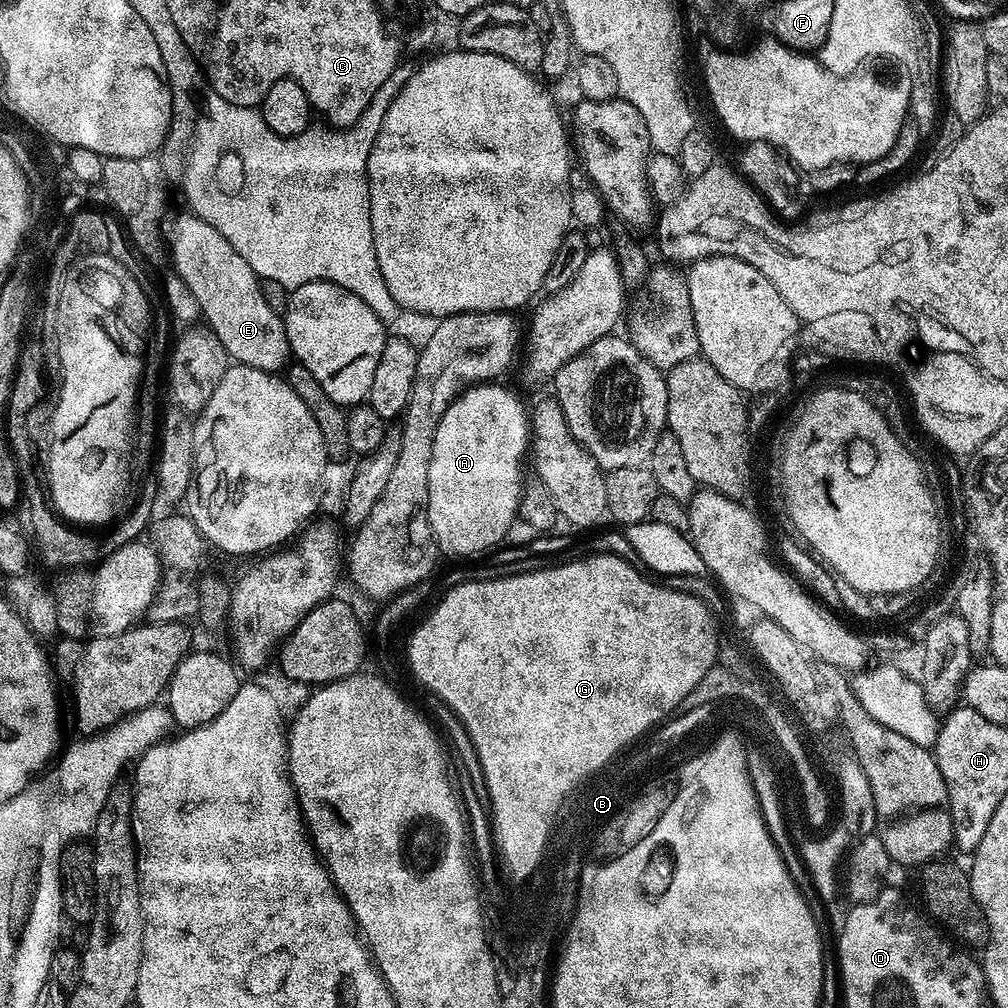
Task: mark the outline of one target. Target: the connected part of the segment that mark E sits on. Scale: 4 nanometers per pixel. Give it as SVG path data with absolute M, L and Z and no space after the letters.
M191 214L178 217L172 228L172 240L170 236L170 260L171 256L172 264L176 267L173 268L175 275L186 282L186 286L198 300L203 323L211 328L235 363L273 374L283 373L289 367L292 347L286 338L281 313L275 312L266 298L262 298L261 279L254 270L250 270L250 262L246 262L246 258L242 258L242 254L238 254L238 250L234 250L234 246L230 246L230 242L226 242L226 238L218 234L218 230L214 230L214 226Z

